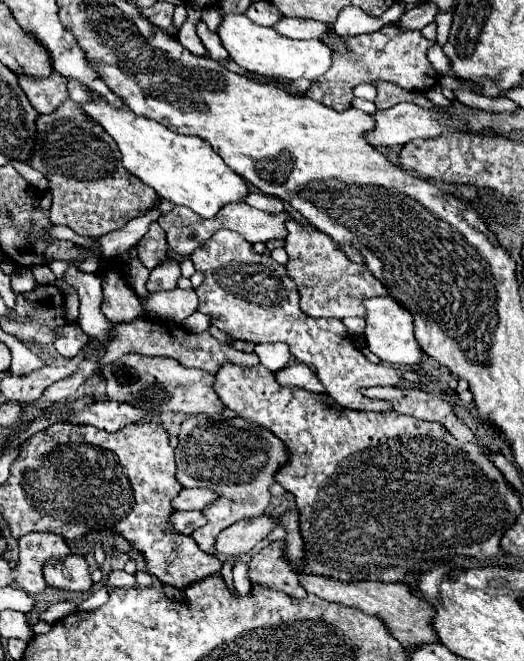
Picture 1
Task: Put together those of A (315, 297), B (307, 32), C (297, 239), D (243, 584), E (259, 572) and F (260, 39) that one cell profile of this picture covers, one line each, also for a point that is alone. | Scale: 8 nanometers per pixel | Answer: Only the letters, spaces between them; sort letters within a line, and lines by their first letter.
A C
B
D
E
F

